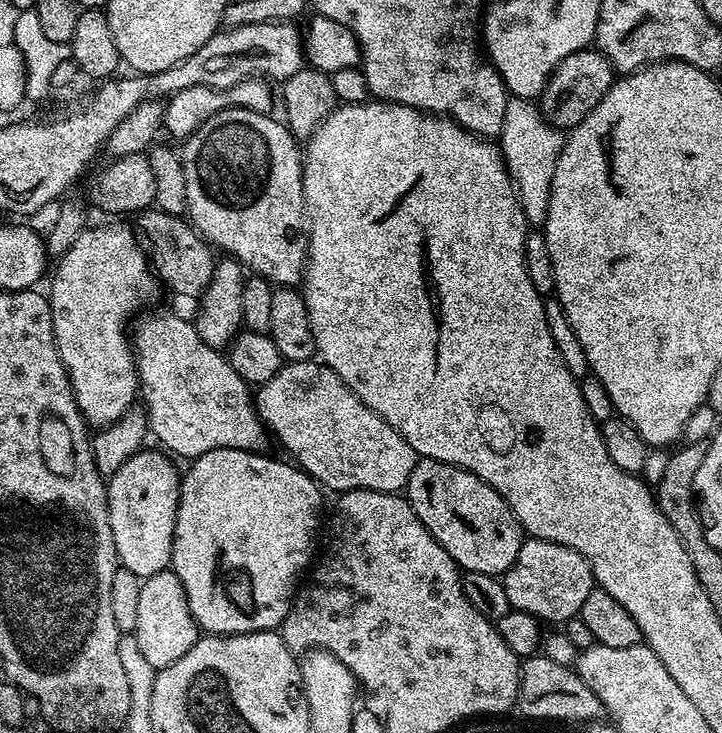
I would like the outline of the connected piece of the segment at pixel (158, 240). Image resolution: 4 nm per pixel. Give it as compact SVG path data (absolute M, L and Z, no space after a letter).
M148 210L141 213L138 220L138 230L155 275L176 293L197 299L213 278L216 258L211 245L181 216Z

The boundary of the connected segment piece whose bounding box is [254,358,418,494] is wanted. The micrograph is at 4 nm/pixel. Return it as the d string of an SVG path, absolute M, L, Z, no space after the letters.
M319 359L285 363L278 374L270 378L270 382L259 385L254 403L265 429L276 435L277 442L289 452L287 455L317 484L327 491L329 488L332 494L355 488L400 494L407 489L408 479L418 459L416 451L381 416L369 410L344 385L342 378L338 378L338 374L330 371Z

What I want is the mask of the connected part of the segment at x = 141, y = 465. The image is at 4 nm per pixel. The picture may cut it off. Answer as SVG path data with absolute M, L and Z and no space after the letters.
M141 450L136 452L122 470L118 470L107 481L108 509L110 510L110 530L114 534L114 546L119 567L138 574L141 578L153 576L165 571L172 563L172 539L174 538L174 526L178 514L178 502L180 501L180 477L181 473L171 464L163 451L148 452Z

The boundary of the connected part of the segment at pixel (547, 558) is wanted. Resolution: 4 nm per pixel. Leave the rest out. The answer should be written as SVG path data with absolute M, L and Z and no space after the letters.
M535 538L525 539L521 543L514 566L510 566L510 570L504 573L502 579L509 609L526 612L541 622L549 620L552 626L563 625L564 621L569 620L572 616L580 615L582 602L586 602L586 597L592 593L594 587L590 562L586 562L586 558L582 558L582 554L578 554L558 542Z

